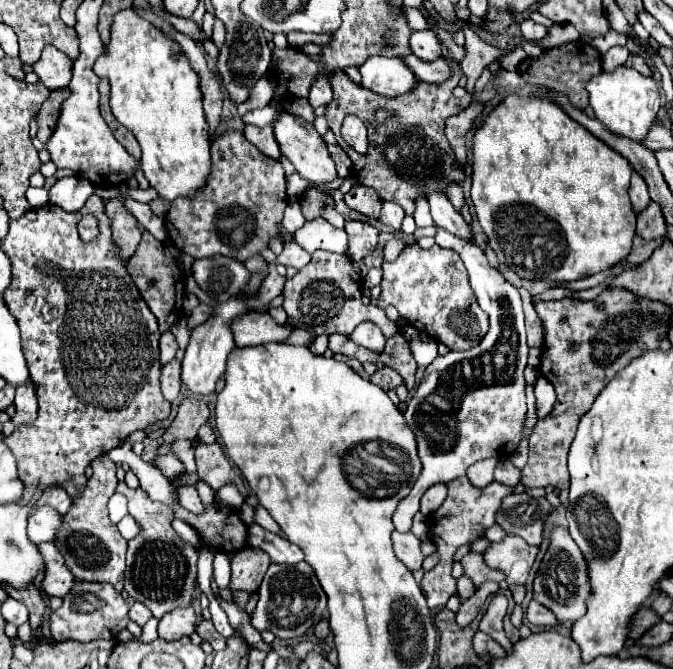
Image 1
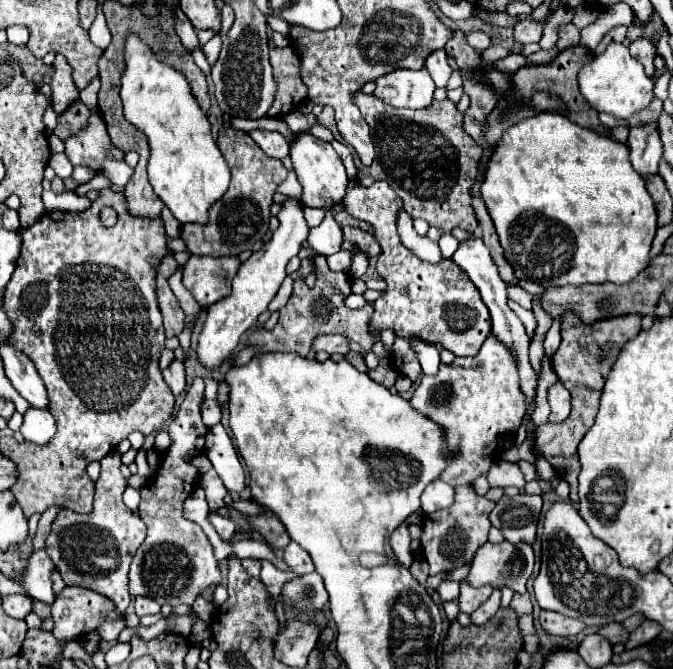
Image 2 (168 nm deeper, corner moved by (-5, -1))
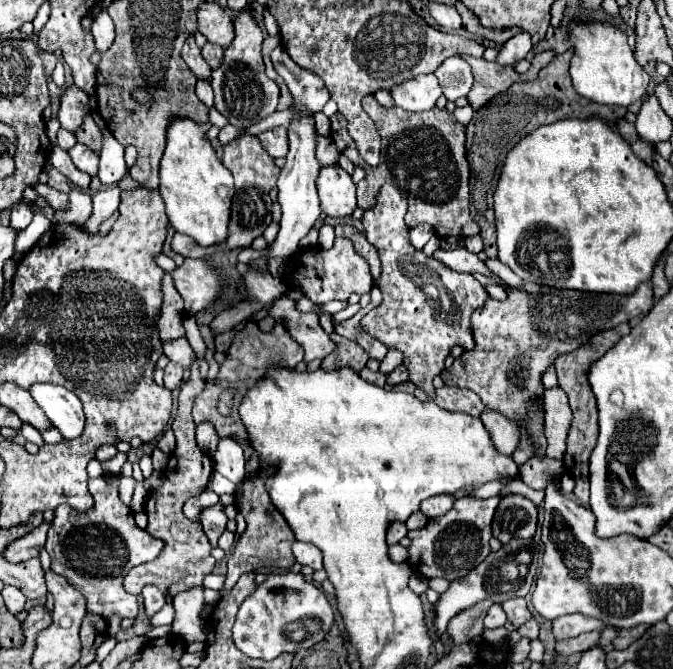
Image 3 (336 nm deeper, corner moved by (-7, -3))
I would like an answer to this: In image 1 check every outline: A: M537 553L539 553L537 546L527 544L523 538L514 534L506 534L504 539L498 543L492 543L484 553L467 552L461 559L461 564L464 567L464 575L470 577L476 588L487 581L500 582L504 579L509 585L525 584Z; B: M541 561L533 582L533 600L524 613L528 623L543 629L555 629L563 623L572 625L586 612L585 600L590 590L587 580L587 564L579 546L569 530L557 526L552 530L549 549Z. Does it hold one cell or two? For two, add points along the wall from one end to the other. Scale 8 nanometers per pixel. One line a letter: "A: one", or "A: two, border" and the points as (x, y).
A: two, border (484, 553), (483, 561), (500, 571), (506, 579)
B: two, border (533, 600), (544, 605), (554, 615), (559, 624)

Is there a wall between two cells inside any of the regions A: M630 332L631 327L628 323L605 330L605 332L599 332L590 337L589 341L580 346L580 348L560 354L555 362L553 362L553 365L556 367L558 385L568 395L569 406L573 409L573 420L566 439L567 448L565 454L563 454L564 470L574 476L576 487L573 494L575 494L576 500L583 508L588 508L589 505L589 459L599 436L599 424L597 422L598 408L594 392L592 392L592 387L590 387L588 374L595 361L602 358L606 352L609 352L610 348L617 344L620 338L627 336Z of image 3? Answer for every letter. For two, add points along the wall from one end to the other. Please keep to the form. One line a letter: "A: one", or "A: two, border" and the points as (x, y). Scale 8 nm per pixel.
A: one

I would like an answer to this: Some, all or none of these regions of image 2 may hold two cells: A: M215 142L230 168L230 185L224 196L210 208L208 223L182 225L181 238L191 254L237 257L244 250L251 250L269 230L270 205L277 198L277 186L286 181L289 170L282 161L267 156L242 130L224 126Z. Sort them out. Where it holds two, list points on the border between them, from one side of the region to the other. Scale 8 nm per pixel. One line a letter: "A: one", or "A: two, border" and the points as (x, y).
A: one

